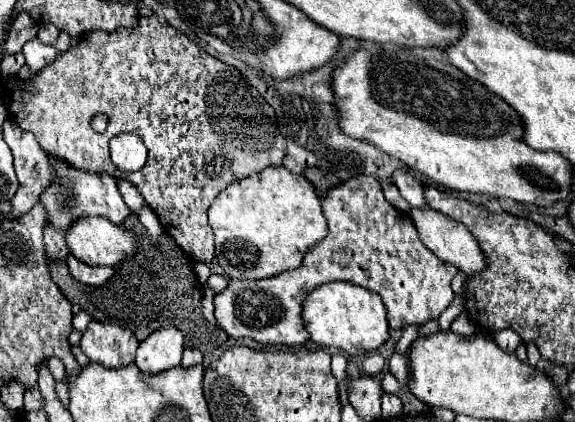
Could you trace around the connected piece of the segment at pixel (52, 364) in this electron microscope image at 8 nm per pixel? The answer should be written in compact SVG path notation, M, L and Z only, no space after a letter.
M48 357L48 359L44 359L44 363L46 363L48 371L52 373L52 377L54 377L56 381L62 381L62 379L64 379L64 375L66 375L64 363L62 363L58 357Z

